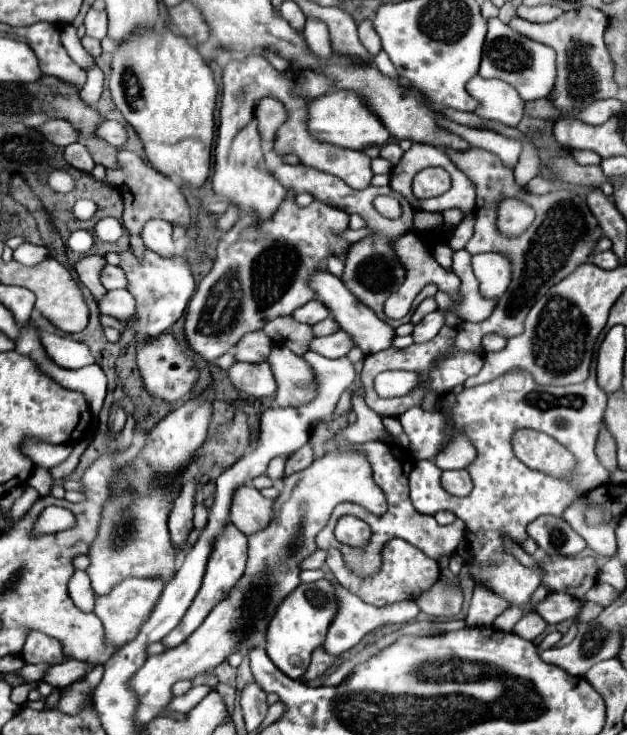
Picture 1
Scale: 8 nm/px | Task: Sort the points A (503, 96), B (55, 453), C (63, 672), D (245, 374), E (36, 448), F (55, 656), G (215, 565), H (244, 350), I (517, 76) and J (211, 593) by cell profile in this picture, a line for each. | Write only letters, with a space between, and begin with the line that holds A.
A
B E
C
D
F
G J
H
I

